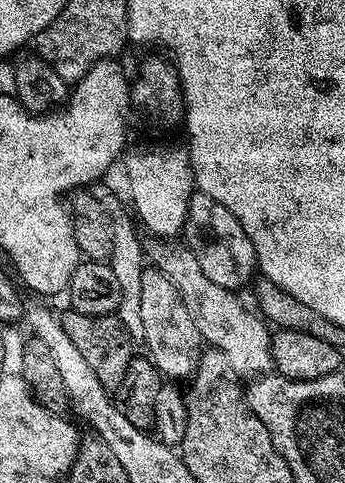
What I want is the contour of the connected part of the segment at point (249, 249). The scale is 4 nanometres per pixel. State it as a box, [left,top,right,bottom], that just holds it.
[182,191,257,291]

